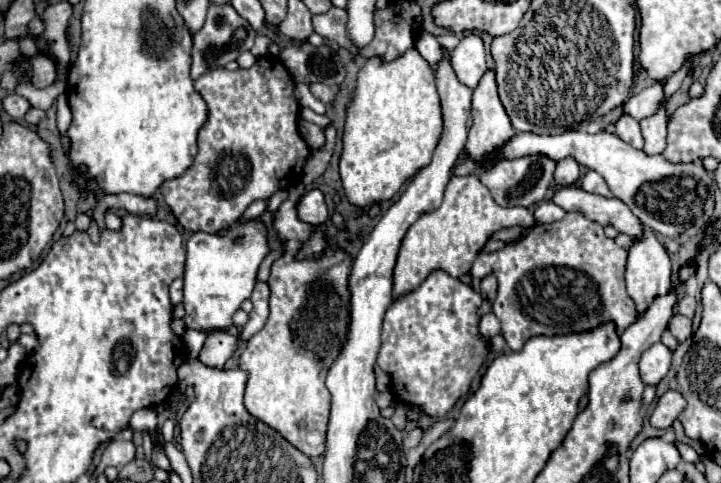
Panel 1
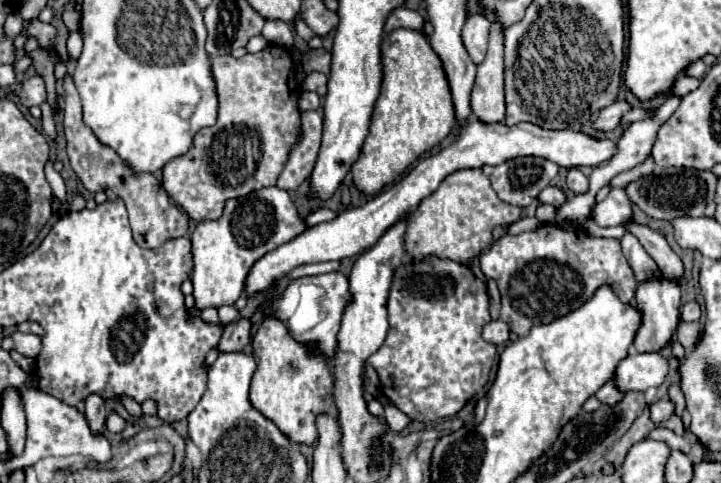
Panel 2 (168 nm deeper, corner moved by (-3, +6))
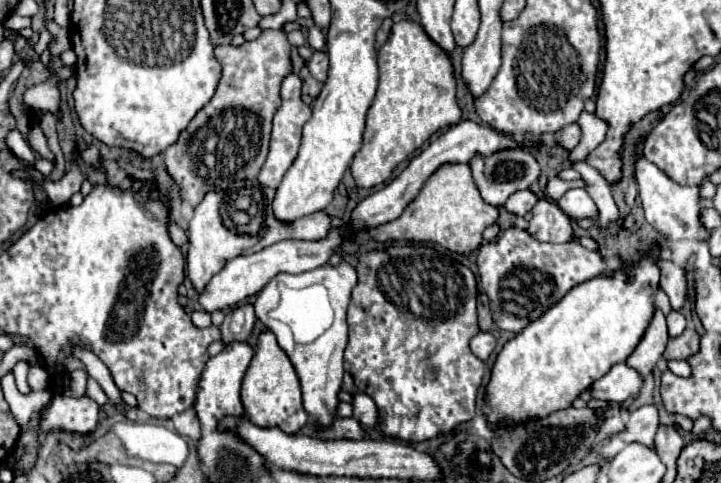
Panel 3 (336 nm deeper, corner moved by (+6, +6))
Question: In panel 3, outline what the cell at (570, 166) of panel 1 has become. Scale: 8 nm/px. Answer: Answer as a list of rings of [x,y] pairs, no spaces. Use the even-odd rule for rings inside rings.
[[[573,188],[567,190],[563,194],[563,198],[559,200],[559,208],[573,220],[593,220],[599,218],[599,210],[595,206],[595,202],[591,200],[591,196],[583,190],[583,188]]]

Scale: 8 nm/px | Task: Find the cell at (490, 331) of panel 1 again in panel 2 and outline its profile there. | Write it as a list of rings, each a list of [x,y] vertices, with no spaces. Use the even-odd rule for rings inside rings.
[[[492,320],[492,322],[488,322],[484,326],[482,336],[484,336],[484,340],[488,340],[492,344],[504,344],[508,340],[508,336],[510,336],[510,328],[502,320]]]

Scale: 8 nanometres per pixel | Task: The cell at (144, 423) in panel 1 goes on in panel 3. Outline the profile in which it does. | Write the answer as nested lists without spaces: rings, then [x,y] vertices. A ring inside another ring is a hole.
[[[71,344],[71,354],[77,356],[77,358],[85,364],[89,376],[99,382],[99,386],[103,388],[103,392],[109,396],[109,400],[111,400],[113,404],[117,404],[117,406],[123,404],[123,402],[121,402],[121,396],[119,396],[119,388],[115,386],[115,382],[113,382],[109,370],[107,370],[107,366],[105,366],[91,350],[81,348],[81,346],[77,346],[77,344]]]

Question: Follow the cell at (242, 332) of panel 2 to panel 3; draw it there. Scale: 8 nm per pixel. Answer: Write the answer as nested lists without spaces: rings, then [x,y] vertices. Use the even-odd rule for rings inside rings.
[[[241,304],[239,308],[235,308],[233,312],[229,312],[221,324],[221,340],[225,344],[229,342],[241,342],[247,340],[253,324],[255,324],[255,310],[253,304]]]

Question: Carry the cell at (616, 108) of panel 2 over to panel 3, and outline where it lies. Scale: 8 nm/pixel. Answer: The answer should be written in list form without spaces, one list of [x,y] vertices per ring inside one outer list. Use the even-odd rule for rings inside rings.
[[[567,124],[563,130],[559,130],[559,138],[557,138],[557,146],[571,150],[579,144],[581,140],[581,128],[579,124]]]

